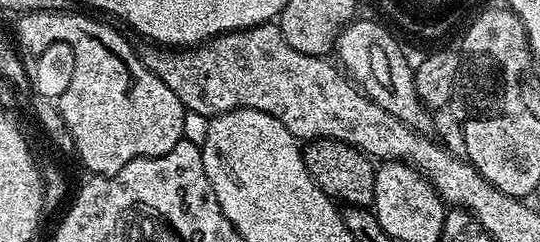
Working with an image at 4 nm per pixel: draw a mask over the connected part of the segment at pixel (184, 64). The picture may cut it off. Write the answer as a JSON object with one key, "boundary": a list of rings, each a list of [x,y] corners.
{"boundary":[[[273,22],[238,32],[222,32],[195,48],[170,50],[151,43],[146,43],[144,47],[139,52],[143,66],[147,66],[147,70],[171,86],[175,98],[183,102],[186,113],[204,118],[221,116],[236,108],[246,107],[279,118],[283,126],[289,124],[289,112],[293,112],[293,120],[309,120],[309,116],[313,116],[313,120],[341,120],[341,116],[337,116],[337,108],[341,108],[341,104],[325,104],[325,100],[361,100],[365,95],[336,63],[328,64],[328,59],[303,54],[287,46],[287,38],[283,38],[280,27]]]}

